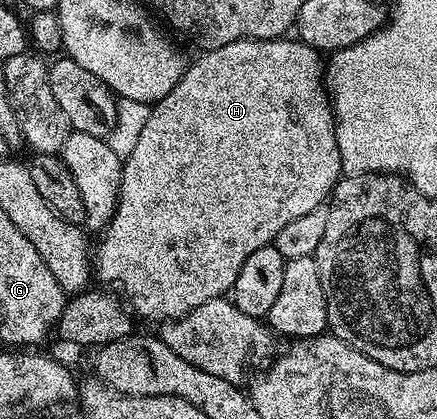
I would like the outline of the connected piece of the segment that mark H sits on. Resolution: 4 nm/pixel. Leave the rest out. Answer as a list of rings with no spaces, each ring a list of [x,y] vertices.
[[[282,36],[235,40],[231,44],[223,44],[223,48],[206,50],[200,57],[194,66],[192,63],[186,69],[173,91],[150,109],[147,124],[143,124],[143,132],[139,132],[139,140],[135,140],[131,156],[124,159],[117,209],[103,231],[105,243],[95,250],[96,277],[98,274],[105,282],[118,282],[125,289],[124,297],[132,313],[138,319],[150,318],[154,324],[182,318],[184,314],[190,314],[195,308],[207,304],[207,300],[228,295],[239,276],[239,268],[243,268],[243,260],[247,260],[251,252],[259,252],[259,248],[276,243],[280,230],[291,224],[291,220],[322,205],[343,177],[335,136],[337,124],[333,121],[333,104],[329,100],[329,91],[325,88],[323,58],[318,51],[296,37]]]

